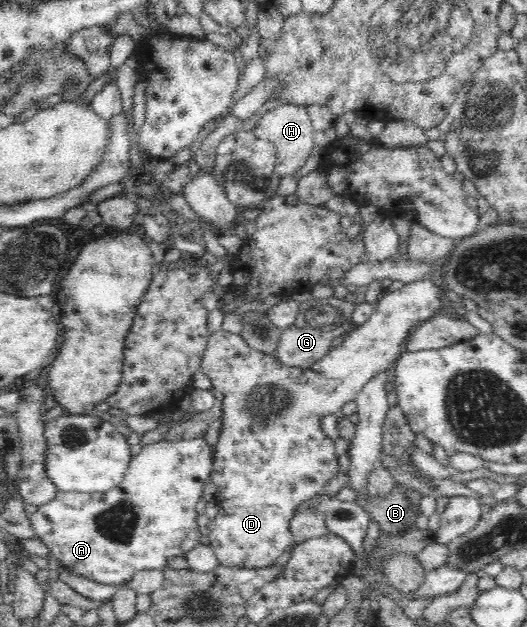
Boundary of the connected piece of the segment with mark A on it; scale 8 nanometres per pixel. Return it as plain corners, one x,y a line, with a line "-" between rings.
163,438
143,445
140,453
131,457
131,462
124,479
114,487
106,491
64,491
59,490
58,495
52,501
44,505
37,506
36,511
27,515
29,528
32,529
33,537
40,539
49,548
49,551
60,563
64,565
64,569
70,569
80,576
88,577
102,583
120,583
130,581
132,575
136,571
143,569
156,569
157,567
165,566
173,557
185,556
192,551
198,544
200,544
200,532
198,531
197,512
195,509
198,499
202,494
204,484
210,479
212,453
210,453
207,442
202,439
192,439
192,441
176,440
172,438

